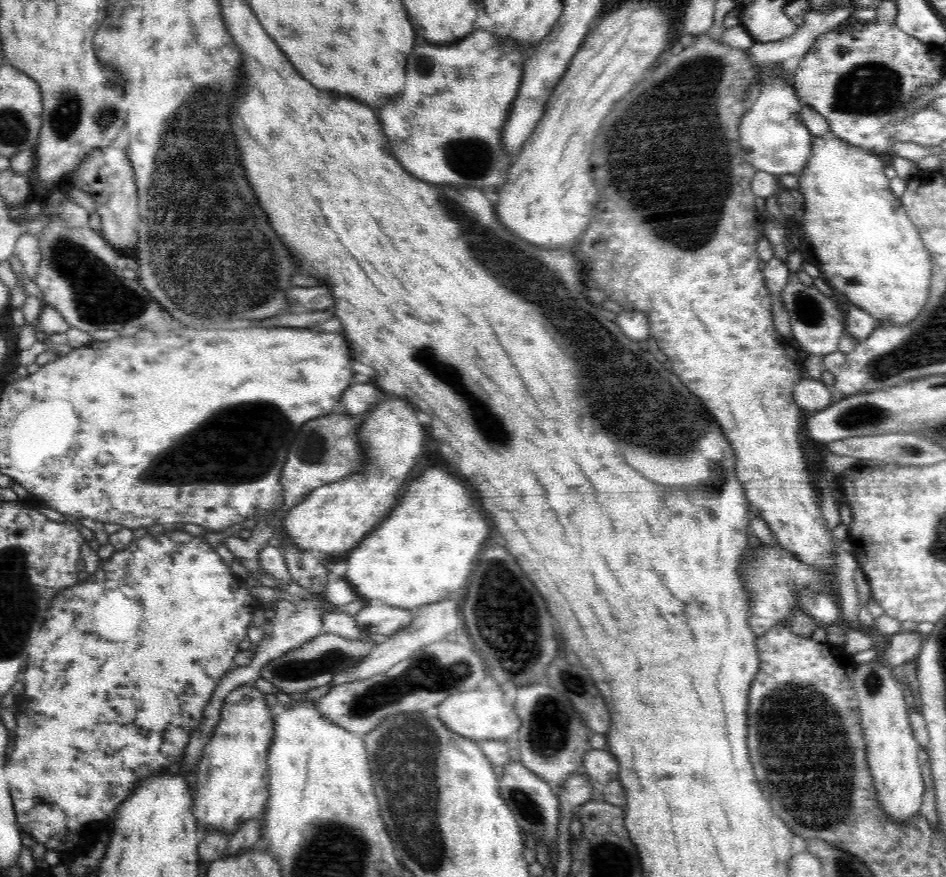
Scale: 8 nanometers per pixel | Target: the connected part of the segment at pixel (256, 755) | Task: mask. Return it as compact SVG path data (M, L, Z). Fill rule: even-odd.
M250 682L236 687L223 702L220 720L194 767L196 786L191 795L201 835L203 831L220 831L231 837L242 821L263 813L268 800L268 750L276 726L264 698Z

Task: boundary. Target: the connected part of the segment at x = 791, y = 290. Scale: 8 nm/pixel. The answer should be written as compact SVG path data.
M791 273L782 292L782 302L790 319L792 338L798 342L801 351L823 356L839 350L840 338L846 333L845 311L836 307L831 293L822 284L808 287L800 281L797 273Z

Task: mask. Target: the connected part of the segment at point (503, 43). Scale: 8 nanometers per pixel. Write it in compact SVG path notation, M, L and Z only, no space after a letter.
M476 29L472 31L472 34L468 34L467 37L462 38L458 42L454 42L448 45L434 45L430 44L418 44L412 54L408 56L408 66L406 66L406 86L404 90L400 92L400 98L388 102L388 106L384 106L380 110L380 122L382 122L382 128L388 136L388 140L400 140L400 144L392 144L392 154L398 158L398 162L416 178L424 180L424 182L430 182L430 184L438 185L452 185L452 186L470 186L474 188L491 188L495 191L506 182L508 178L508 170L512 166L515 158L506 154L506 149L502 146L502 130L504 130L504 122L508 120L508 114L510 114L510 108L512 108L512 102L518 94L520 88L520 82L523 79L523 64L530 57L533 51L523 50L519 48L518 44L514 43L512 39L508 37L500 37L496 33L490 30Z

